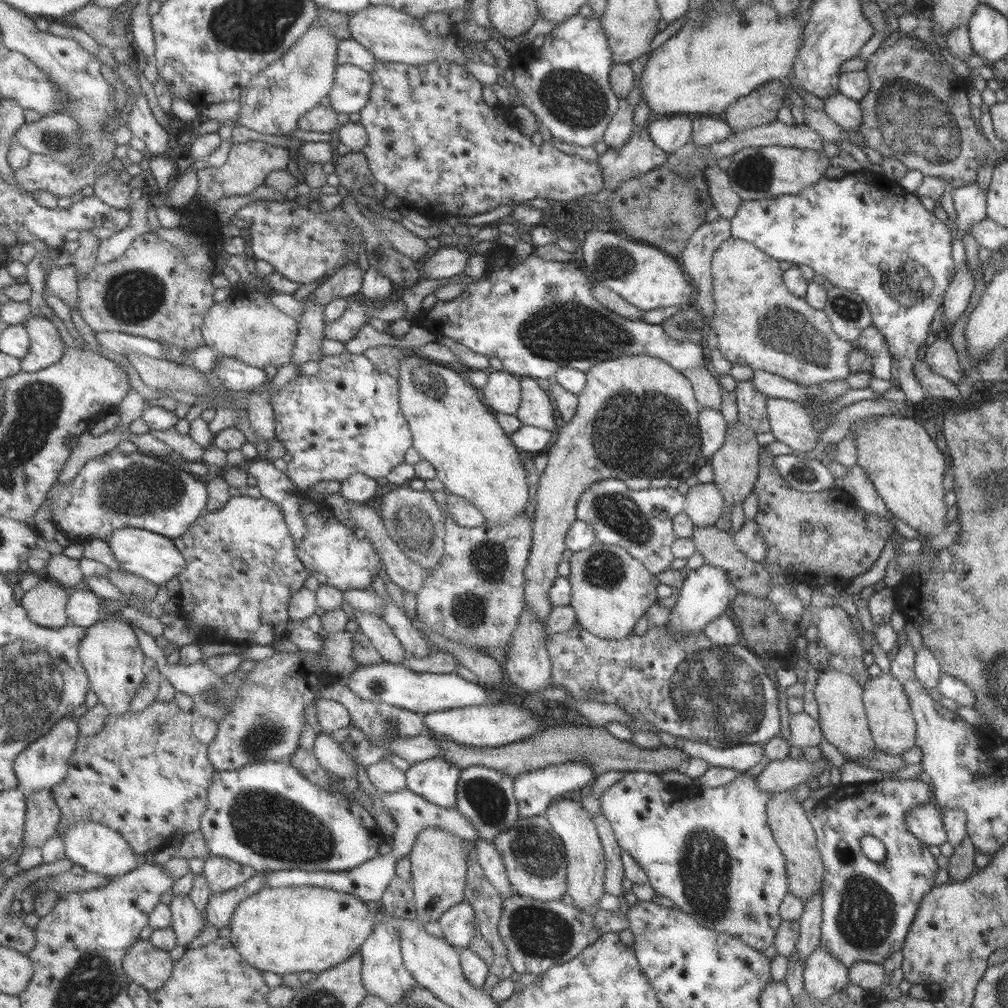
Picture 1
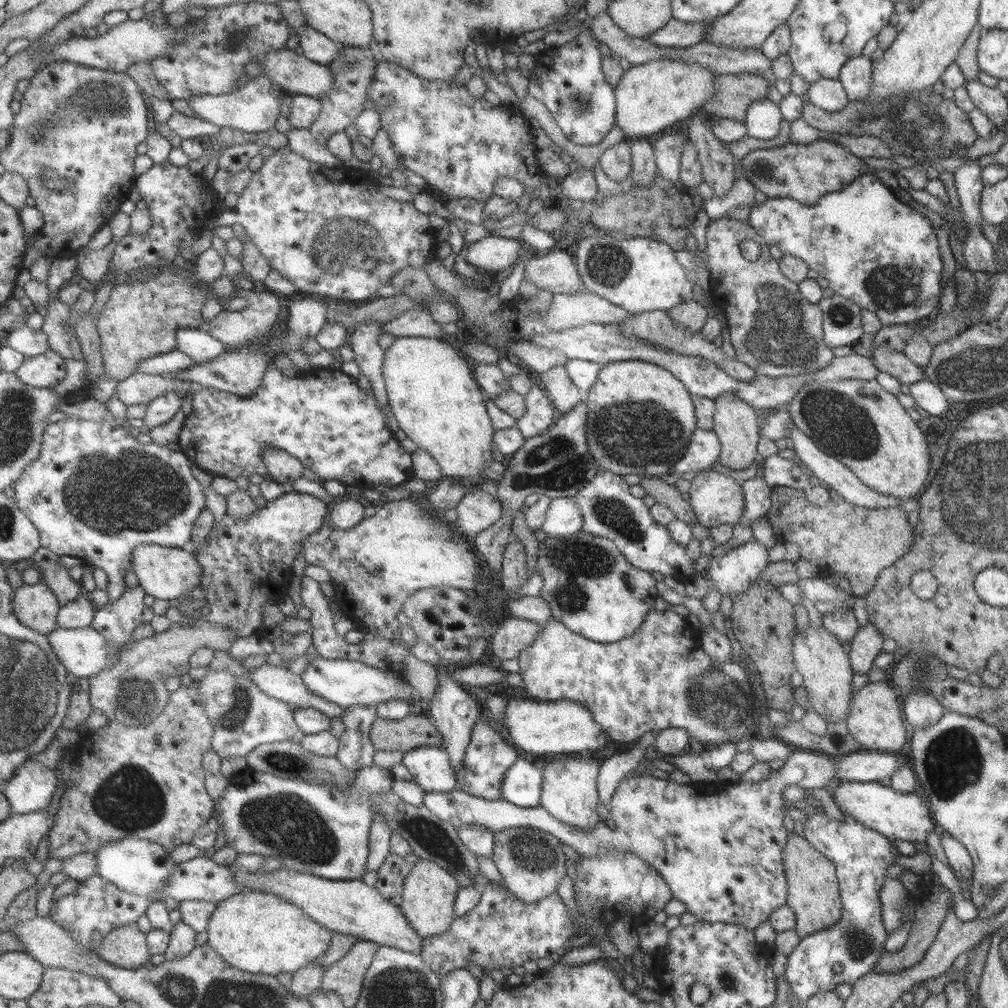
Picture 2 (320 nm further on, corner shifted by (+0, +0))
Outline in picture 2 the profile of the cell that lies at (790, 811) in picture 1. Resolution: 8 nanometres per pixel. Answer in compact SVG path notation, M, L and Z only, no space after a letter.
M795 833L786 836L782 863L786 880L786 905L793 911L797 936L802 939L833 926L841 918L838 880L833 863Z

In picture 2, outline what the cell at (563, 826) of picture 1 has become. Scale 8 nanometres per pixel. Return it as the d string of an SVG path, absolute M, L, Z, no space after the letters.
M573 754L565 755L559 760L551 760L544 765L541 771L542 783L540 807L553 818L569 824L569 826L583 829L592 829L598 822L596 778L599 767L605 757L600 754Z

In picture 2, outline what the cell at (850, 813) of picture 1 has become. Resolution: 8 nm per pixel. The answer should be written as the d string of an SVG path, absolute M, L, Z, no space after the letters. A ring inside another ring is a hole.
M811 812L803 821L802 837L835 867L841 903L841 918L833 926L800 939L791 954L786 956L784 979L793 997L803 1003L818 992L834 990L839 982L851 985L872 970L884 950L883 943L888 935L881 920L878 890L886 877L885 868L896 864L896 856L901 854L895 849L892 839L865 828L846 814L842 816L843 821L835 821L824 813ZM833 964L840 964L843 969L833 973Z

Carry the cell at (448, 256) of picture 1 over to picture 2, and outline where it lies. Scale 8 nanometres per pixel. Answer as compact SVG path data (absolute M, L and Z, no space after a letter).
M488 235L465 245L463 256L473 266L485 272L509 271L520 258L524 248L519 239Z

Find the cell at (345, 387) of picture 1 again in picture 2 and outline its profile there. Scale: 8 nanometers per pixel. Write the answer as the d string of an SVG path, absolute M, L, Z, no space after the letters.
M272 365L263 384L251 396L204 387L190 398L192 410L179 435L179 450L187 453L198 468L214 476L233 479L254 474L268 476L264 452L270 446L286 450L303 461L306 468L321 480L338 480L349 491L373 489L379 484L399 486L415 475L412 454L395 438L374 392L361 388L357 378L344 374L340 369L315 367L309 369L305 376L285 378L281 370Z

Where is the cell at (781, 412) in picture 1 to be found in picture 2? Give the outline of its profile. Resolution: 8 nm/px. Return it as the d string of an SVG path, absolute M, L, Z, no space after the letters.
M794 424L788 430L788 439L792 441L796 456L805 464L806 468L810 471L810 475L816 476L822 484L831 487L845 502L860 506L861 508L899 507L900 498L884 495L863 484L855 476L855 473L851 472L850 468L841 464L836 458L819 450L815 442L809 436L803 434Z

